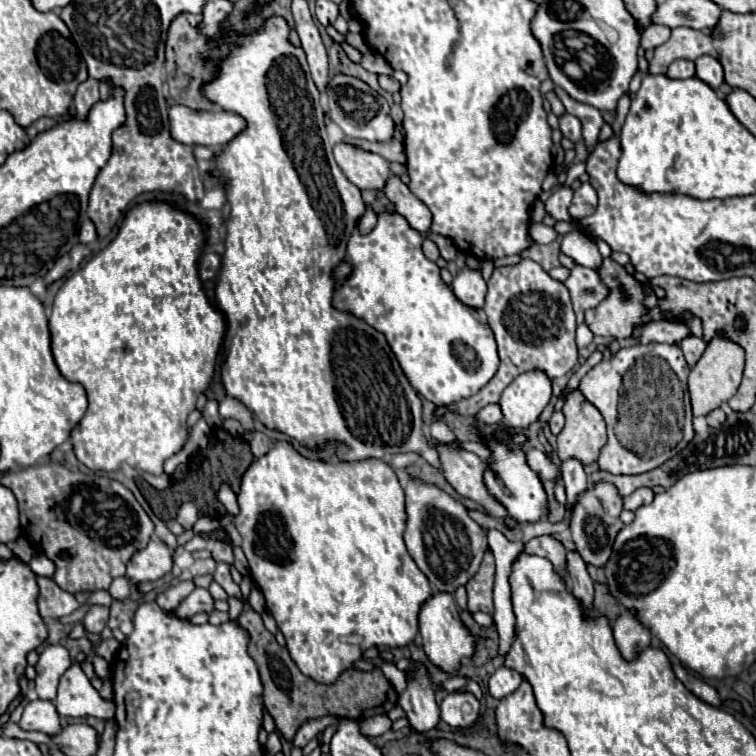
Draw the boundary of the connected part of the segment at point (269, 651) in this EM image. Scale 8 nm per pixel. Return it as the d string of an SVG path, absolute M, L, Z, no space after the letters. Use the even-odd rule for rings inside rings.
M245 609L239 617L239 625L247 629L249 633L247 651L251 659L255 661L257 669L261 671L259 675L263 683L265 709L271 713L277 729L281 731L285 739L293 739L295 731L313 717L337 715L347 719L359 719L359 717L365 717L367 713L389 713L397 705L397 693L379 669L371 673L365 673L359 669L347 669L347 673L343 673L343 677L339 677L335 685L319 685L311 681L309 677L303 677L303 673L299 673L287 649L281 647L275 641L275 635L265 629L259 613L255 613L253 609ZM351 687L353 687L353 697L351 697Z

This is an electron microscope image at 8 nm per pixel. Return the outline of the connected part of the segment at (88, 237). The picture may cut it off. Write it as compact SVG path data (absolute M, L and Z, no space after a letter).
M85 219L85 221L81 223L79 241L81 241L81 243L85 243L85 245L89 245L89 243L93 243L95 239L97 239L97 231L95 231L95 225L93 225L93 221L91 221L91 219Z

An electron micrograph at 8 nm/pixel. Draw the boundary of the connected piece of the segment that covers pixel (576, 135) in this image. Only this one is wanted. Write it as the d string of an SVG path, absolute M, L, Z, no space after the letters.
M563 113L563 115L559 117L559 127L561 127L563 137L571 139L573 143L581 141L581 123L579 123L577 117L573 117L573 115L569 115L569 113Z

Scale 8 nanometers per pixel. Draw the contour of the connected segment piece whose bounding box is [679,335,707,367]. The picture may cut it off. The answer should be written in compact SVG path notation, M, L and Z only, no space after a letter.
M687 335L687 337L679 343L681 351L685 353L685 359L687 359L689 367L693 367L695 361L699 361L699 357L701 357L703 351L705 351L705 345L707 345L707 343L705 343L703 339L695 337L695 335Z

